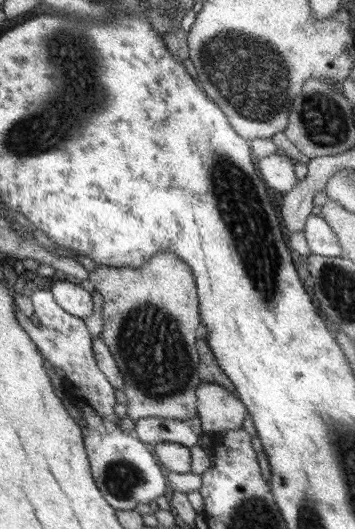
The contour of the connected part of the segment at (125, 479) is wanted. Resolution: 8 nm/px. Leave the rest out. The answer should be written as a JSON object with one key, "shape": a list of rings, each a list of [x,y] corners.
{"shape":[[[49,289],[36,290],[29,296],[40,326],[30,327],[28,321],[22,321],[20,325],[26,329],[28,337],[45,360],[64,372],[63,380],[86,425],[80,427],[91,477],[106,503],[114,509],[128,511],[138,503],[147,504],[163,495],[166,491],[166,479],[160,472],[160,465],[156,462],[151,447],[138,441],[132,433],[128,435],[128,432],[122,432],[118,426],[119,420],[113,407],[116,404],[114,389],[94,362],[92,337],[83,320],[66,313],[54,301]]]}

